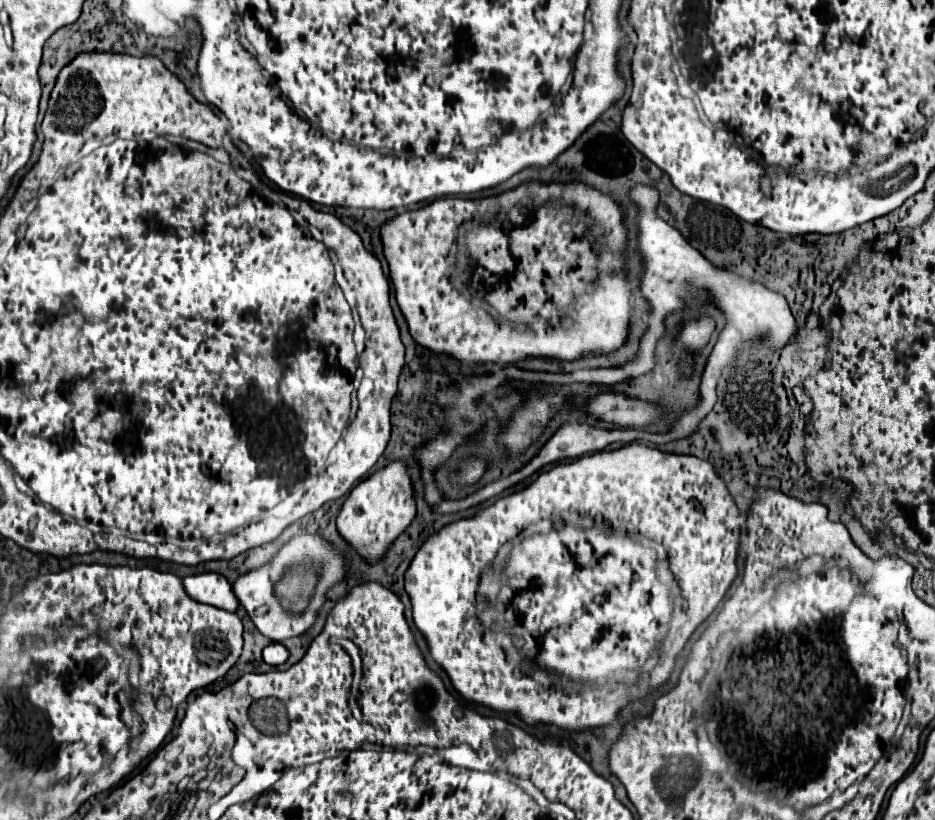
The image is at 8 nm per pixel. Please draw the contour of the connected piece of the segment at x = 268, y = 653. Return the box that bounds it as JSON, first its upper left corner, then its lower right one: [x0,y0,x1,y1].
[263,642,289,666]

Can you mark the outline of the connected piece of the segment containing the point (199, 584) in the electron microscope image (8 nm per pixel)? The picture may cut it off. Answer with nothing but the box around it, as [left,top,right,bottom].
[183,572,239,612]

